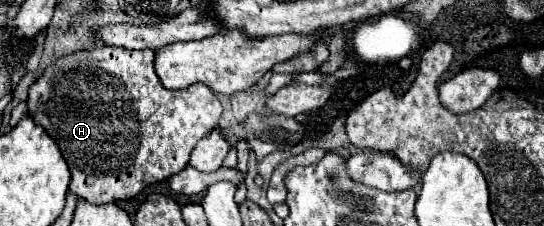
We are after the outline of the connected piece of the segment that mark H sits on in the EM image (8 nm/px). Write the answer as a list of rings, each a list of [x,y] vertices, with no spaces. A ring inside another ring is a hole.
[[[105,46],[75,52],[47,66],[43,76],[29,88],[27,114],[57,142],[71,170],[69,190],[91,204],[131,200],[145,186],[181,172],[195,144],[219,124],[223,108],[215,94],[205,84],[193,84],[185,90],[163,88],[153,68],[153,56],[153,50]]]

